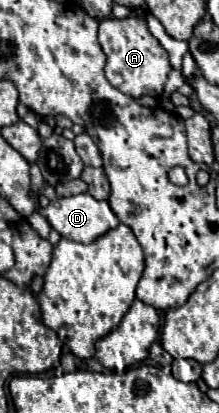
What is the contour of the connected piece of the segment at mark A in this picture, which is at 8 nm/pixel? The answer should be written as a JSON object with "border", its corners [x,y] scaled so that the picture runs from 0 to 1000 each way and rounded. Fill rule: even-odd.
{"border":[[[653,41],[461,51],[452,56],[452,109],[489,138],[479,186],[516,211],[534,211],[553,225],[580,225],[616,240],[653,230],[689,230],[689,235],[735,230],[763,182],[781,172],[781,157],[772,157],[763,123],[680,80]]]}

